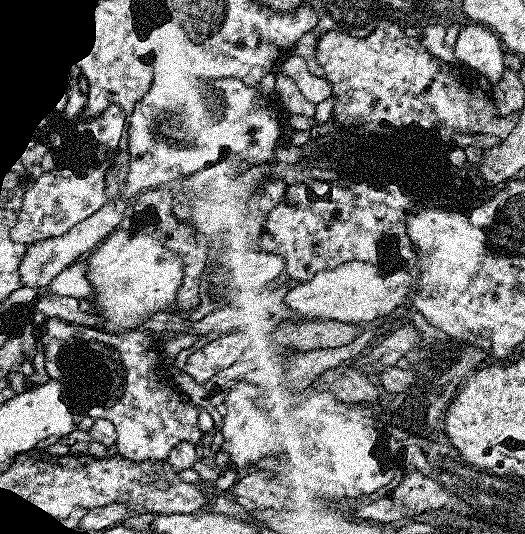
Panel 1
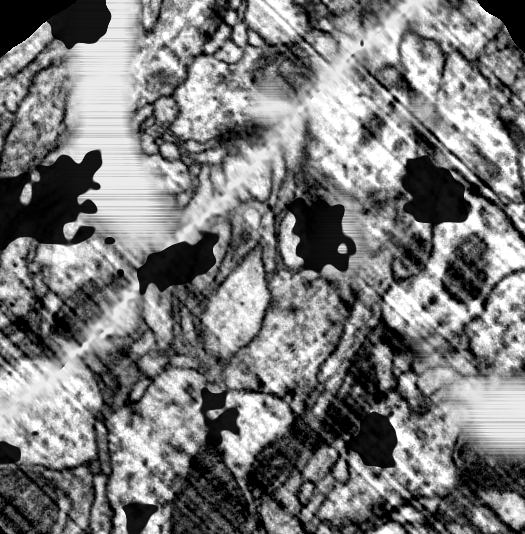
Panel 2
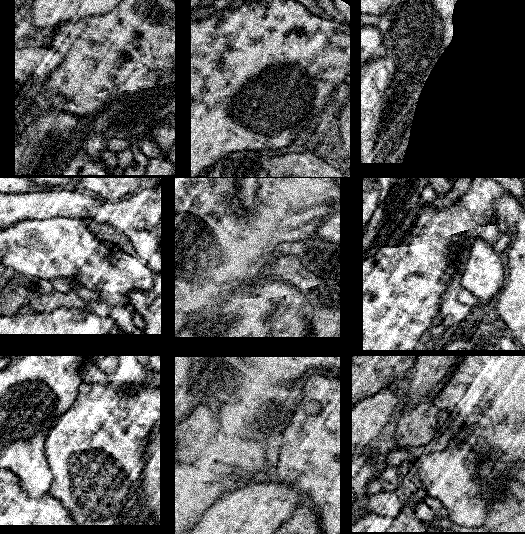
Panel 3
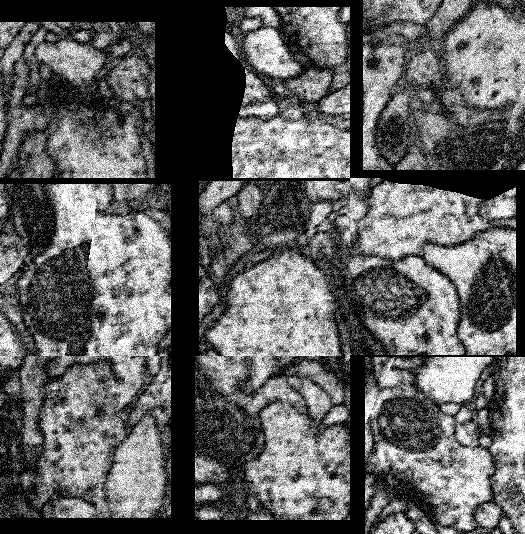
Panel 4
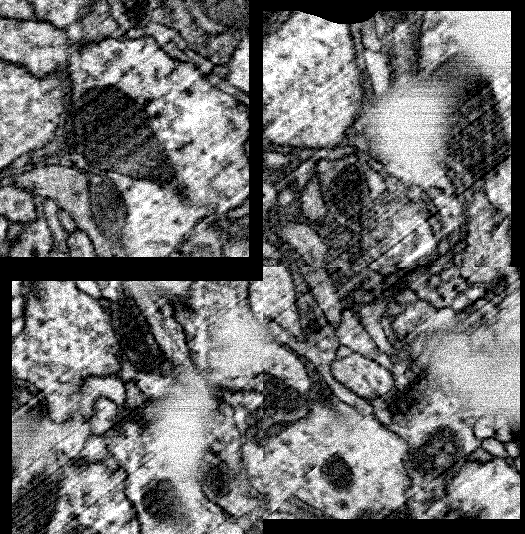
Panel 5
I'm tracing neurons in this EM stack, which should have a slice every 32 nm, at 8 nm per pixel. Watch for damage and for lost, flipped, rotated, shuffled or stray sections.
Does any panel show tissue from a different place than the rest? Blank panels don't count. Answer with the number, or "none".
none

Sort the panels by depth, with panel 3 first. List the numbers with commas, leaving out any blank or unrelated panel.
3, 1, 4, 2, 5

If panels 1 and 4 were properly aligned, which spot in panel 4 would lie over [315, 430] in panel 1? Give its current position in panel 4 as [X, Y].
[83, 141]

